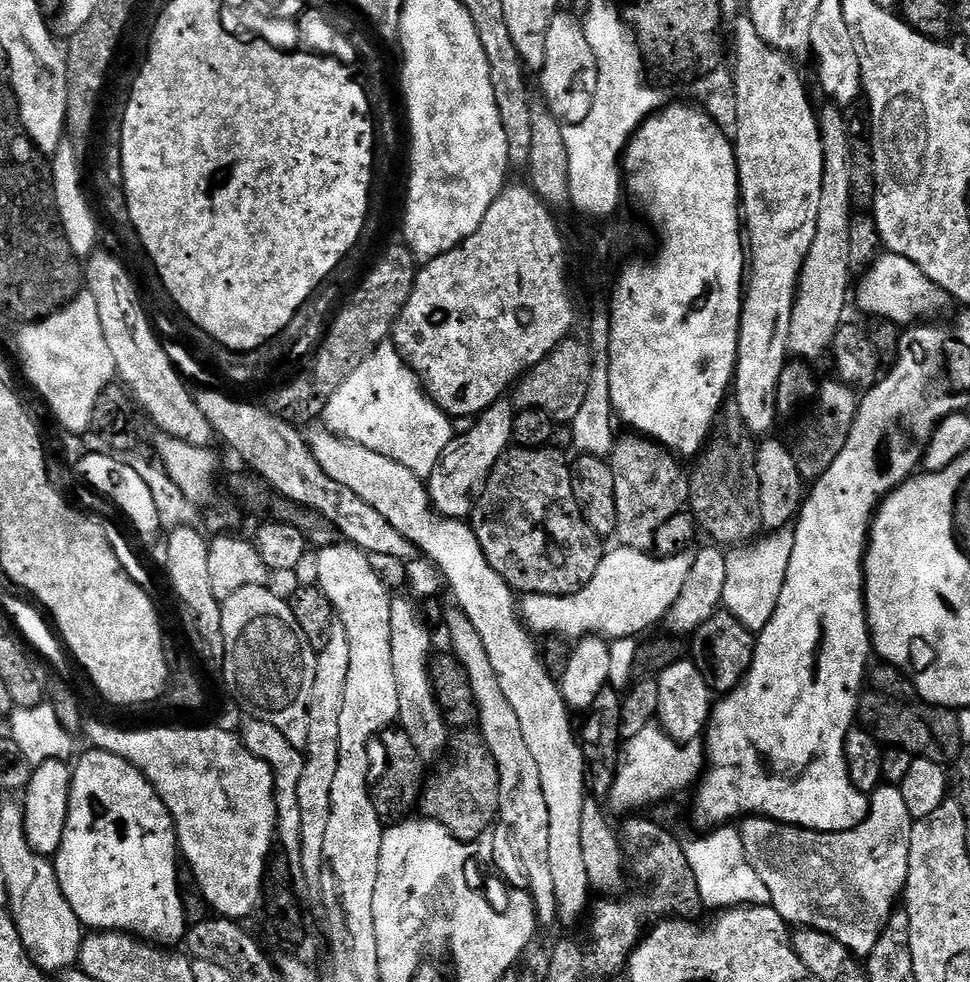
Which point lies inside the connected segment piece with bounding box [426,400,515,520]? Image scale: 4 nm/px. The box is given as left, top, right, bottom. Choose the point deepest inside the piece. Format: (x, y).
(465, 463)

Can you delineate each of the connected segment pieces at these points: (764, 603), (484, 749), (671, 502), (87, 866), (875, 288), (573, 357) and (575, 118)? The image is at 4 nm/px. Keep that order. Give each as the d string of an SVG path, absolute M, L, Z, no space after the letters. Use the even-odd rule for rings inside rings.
M768 536L765 540L760 538L755 542L733 547L725 555L726 584L723 607L753 634L759 634L767 626L778 606L788 569L788 555L791 552L791 543L780 544L778 537Z
M460 730L451 737L452 761L448 769L423 785L418 796L418 808L425 817L437 815L436 795L440 792L438 821L459 841L479 841L484 831L498 820L500 811L500 783L498 770L483 736L476 730Z
M624 434L612 446L610 465L616 503L615 539L625 548L648 552L662 522L688 508L689 473L668 449L639 434Z
M88 750L88 753L77 762L76 768L74 764L71 773L72 784L68 787L68 813L64 822L64 833L54 857L58 886L66 898L66 902L70 904L70 910L74 910L81 925L88 930L122 932L157 946L176 946L179 940L181 943L186 936L186 921L182 910L182 898L180 897L182 885L176 881L176 860L178 861L176 827L172 825L172 816L168 812L168 807L160 801L160 795L152 789L147 778L129 760L123 760L121 756L99 750Z
M891 254L877 255L863 269L864 277L860 280L860 285L855 285L856 304L868 316L881 316L884 320L893 320L899 326L912 326L925 318L932 318L935 312L943 310L950 304L948 293L943 292L935 282L926 278L918 266L901 256Z
M569 338L557 346L542 362L538 362L525 371L515 385L517 409L533 408L543 412L553 421L565 420L571 422L582 408L586 398L587 383L590 382L592 372L592 350L582 339Z
M560 10L553 15L549 22L545 34L545 64L539 69L540 74L540 92L544 95L547 111L560 121L561 125L567 126L577 124L586 118L586 114L592 105L592 92L590 91L590 80L584 77L584 72L591 73L594 68L592 51L586 42L584 25L575 15L567 11Z

